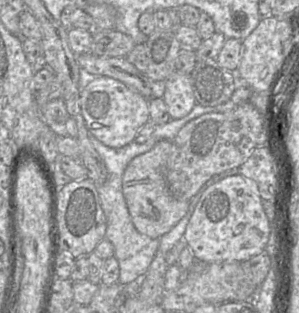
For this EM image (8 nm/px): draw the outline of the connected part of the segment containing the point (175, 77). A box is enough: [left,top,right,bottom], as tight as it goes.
[162,71,197,119]

